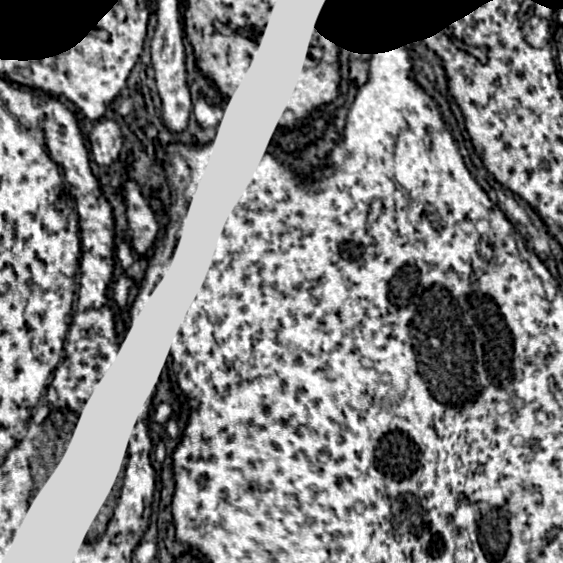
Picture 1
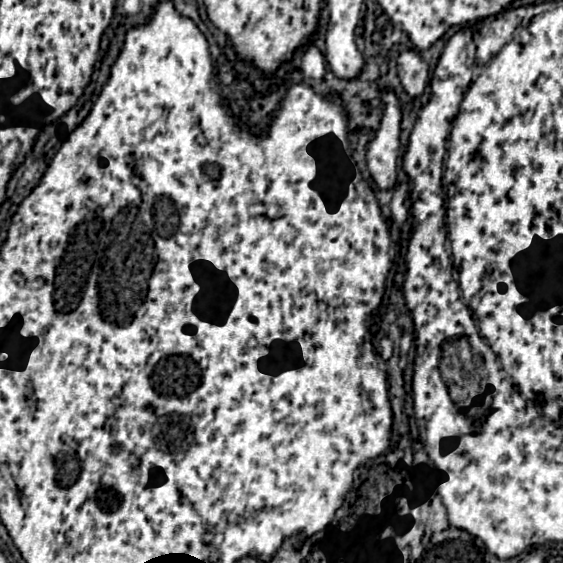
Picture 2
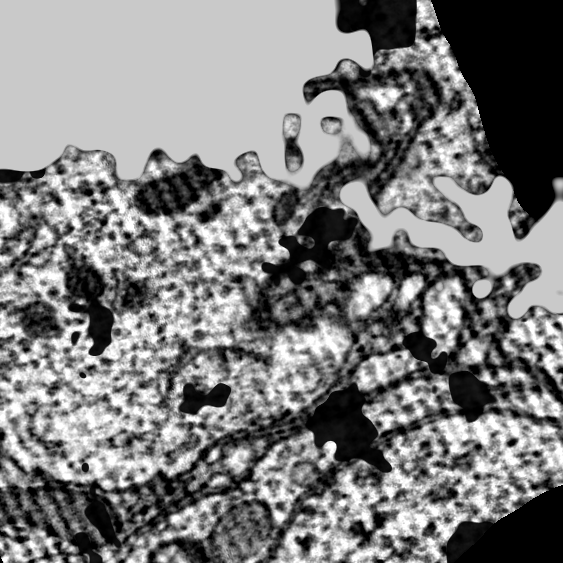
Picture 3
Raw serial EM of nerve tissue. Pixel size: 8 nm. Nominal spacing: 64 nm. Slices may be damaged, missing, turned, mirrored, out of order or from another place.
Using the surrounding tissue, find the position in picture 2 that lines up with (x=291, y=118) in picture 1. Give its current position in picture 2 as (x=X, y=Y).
(x=266, y=38)

